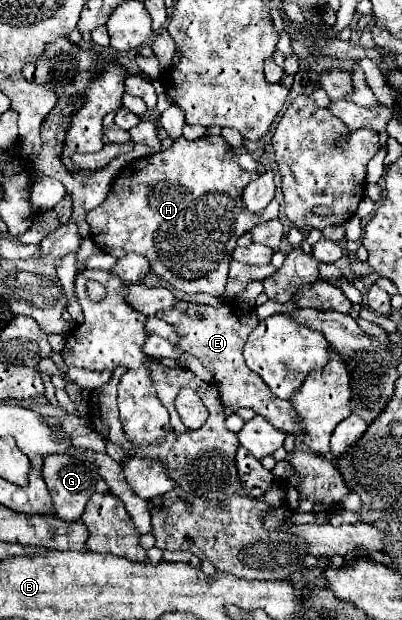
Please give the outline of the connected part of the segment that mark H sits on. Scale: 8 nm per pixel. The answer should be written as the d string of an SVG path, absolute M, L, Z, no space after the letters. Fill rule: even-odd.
M178 137L172 147L164 149L164 151L160 151L160 153L156 153L156 155L140 157L140 159L128 163L128 165L120 171L120 175L118 175L118 177L114 179L114 183L112 183L112 189L110 189L108 197L104 199L104 205L88 211L86 221L88 221L88 225L90 225L90 237L92 237L92 241L94 241L102 251L106 251L106 253L110 253L110 255L114 255L114 257L118 257L118 259L126 257L128 253L138 253L138 255L146 257L148 263L150 263L150 273L154 273L156 277L164 279L166 283L170 283L174 289L178 289L178 291L182 291L182 293L208 293L208 295L220 297L220 295L224 293L224 287L226 287L226 281L228 281L228 267L230 267L230 261L232 261L232 253L234 253L234 249L236 249L236 241L238 241L244 233L248 233L252 227L264 223L264 221L262 221L262 215L250 213L250 211L246 209L244 201L242 201L242 191L244 191L244 187L246 187L254 177L258 177L258 175L252 175L252 173L240 169L240 165L236 163L236 155L234 155L234 153L230 151L230 147L222 141L222 137L202 137L202 139L194 139L194 141L188 141L186 137Z

